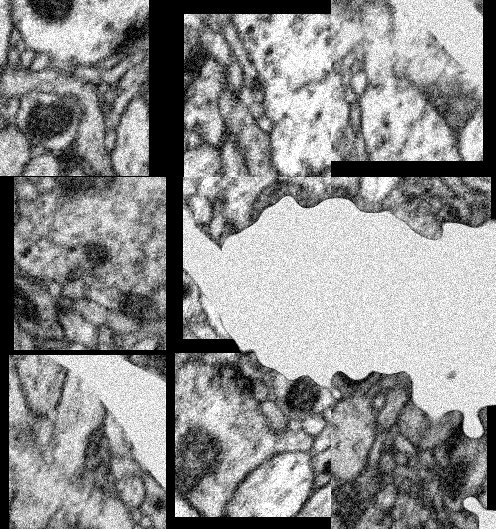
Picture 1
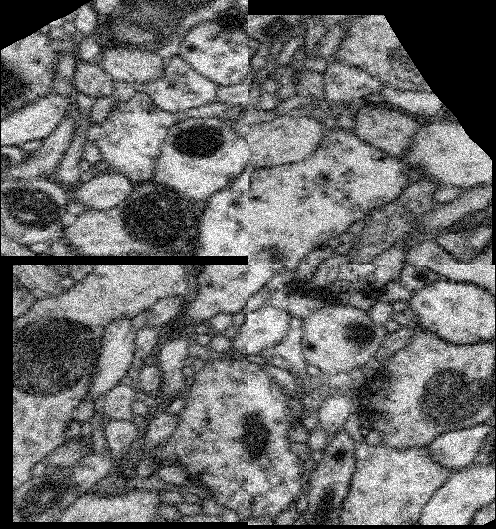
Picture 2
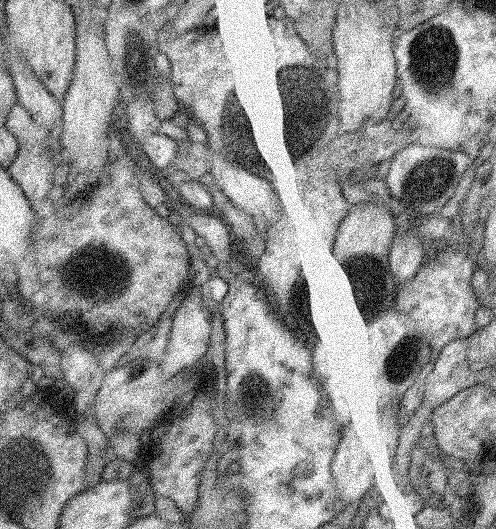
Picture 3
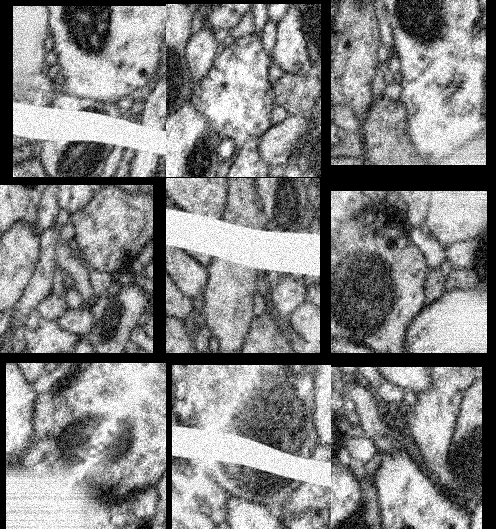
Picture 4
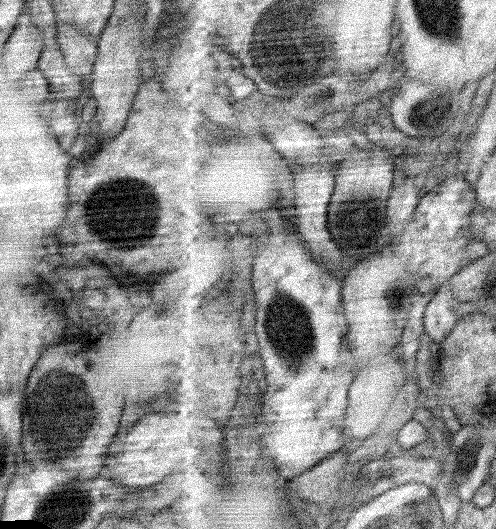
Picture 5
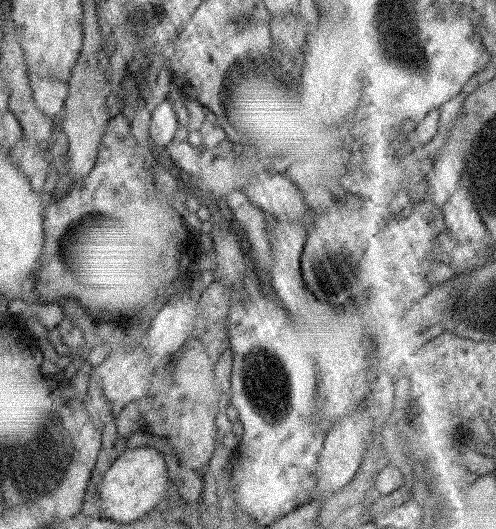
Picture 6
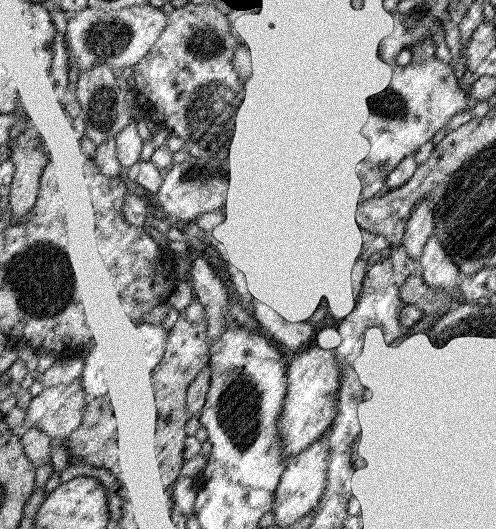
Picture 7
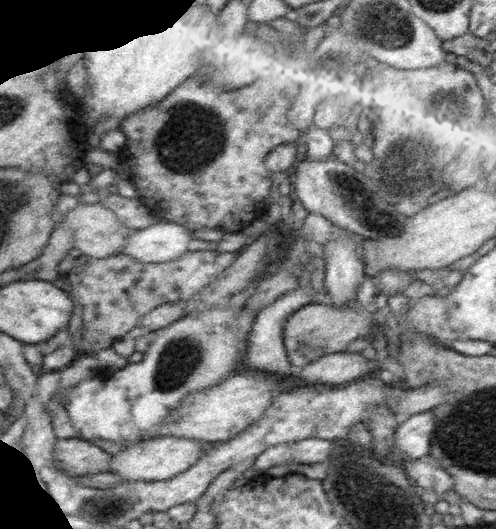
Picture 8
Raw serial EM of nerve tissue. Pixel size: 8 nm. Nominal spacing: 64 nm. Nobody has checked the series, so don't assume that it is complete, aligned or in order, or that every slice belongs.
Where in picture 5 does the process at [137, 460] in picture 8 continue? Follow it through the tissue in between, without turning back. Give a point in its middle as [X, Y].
[376, 385]

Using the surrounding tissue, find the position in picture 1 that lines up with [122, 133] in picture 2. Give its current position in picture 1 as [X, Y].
[429, 216]

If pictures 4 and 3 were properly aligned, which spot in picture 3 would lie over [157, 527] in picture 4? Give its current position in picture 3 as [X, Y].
[148, 371]

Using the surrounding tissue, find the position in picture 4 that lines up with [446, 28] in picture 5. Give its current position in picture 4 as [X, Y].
[96, 50]

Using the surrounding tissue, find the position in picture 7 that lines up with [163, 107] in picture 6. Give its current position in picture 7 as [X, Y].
[129, 128]

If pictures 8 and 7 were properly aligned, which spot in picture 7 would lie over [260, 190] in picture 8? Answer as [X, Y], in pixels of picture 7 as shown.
[151, 246]

